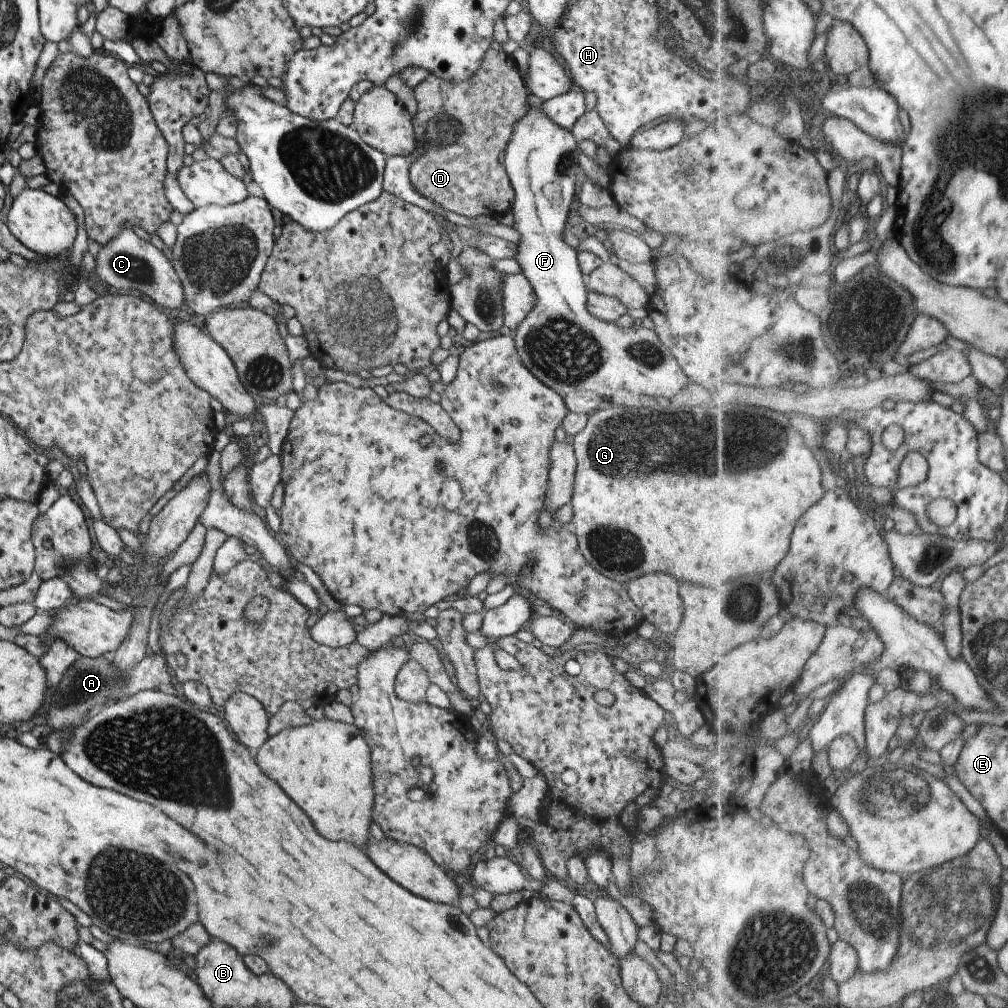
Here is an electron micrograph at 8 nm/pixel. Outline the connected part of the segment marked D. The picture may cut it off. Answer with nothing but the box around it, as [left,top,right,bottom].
[409,49,531,221]

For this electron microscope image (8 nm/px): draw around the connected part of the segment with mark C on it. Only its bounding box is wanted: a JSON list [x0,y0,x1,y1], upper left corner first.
[92,228,186,313]

